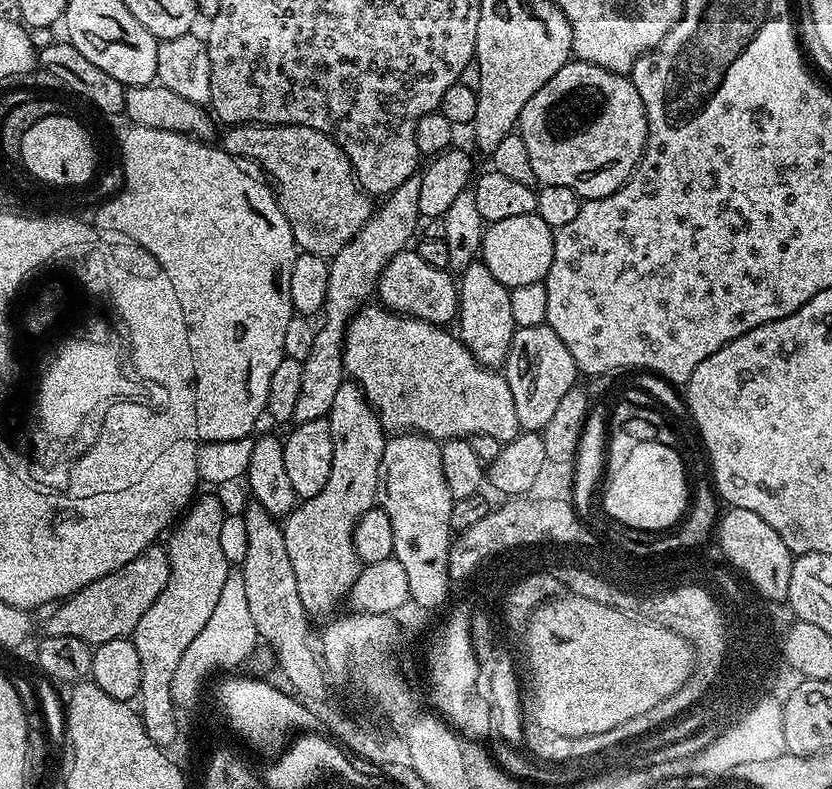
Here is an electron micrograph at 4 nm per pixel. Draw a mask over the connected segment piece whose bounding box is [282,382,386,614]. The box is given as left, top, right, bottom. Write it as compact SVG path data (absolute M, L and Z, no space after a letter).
M355 382L338 386L334 406L326 417L334 442L334 462L326 486L308 500L300 500L296 509L283 517L282 529L286 551L297 574L298 593L302 606L309 613L320 612L328 600L348 594L362 569L362 561L352 545L356 524L376 504L378 466L386 433L364 392Z

